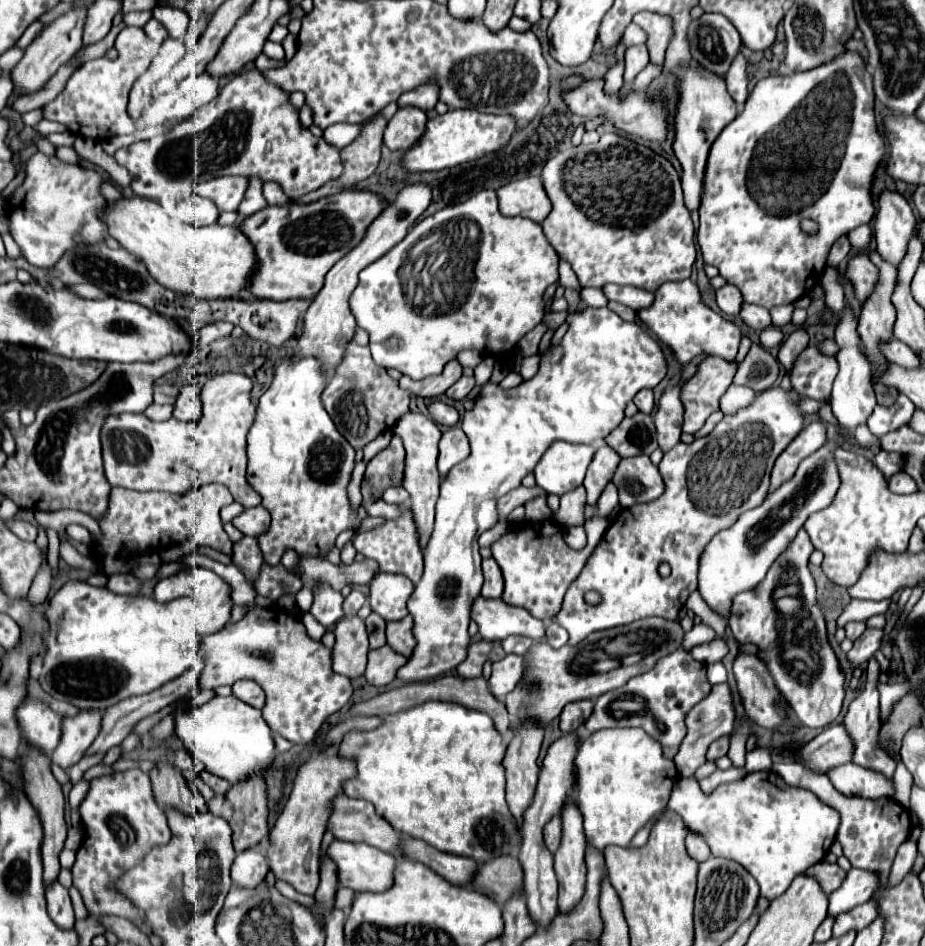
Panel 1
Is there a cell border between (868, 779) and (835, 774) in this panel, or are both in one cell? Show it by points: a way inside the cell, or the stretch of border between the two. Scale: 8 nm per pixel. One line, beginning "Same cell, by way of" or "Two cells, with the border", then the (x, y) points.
Same cell, by way of (866, 776)

